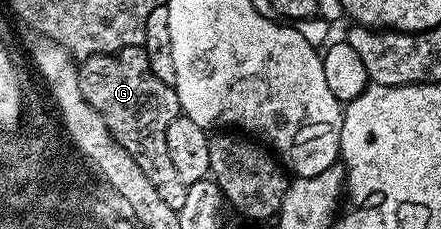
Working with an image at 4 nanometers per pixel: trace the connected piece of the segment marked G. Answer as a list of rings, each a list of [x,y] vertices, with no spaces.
[[[141,46],[106,52],[104,56],[88,56],[78,69],[85,102],[98,110],[107,131],[131,155],[133,162],[137,162],[145,178],[157,186],[157,194],[165,198],[168,206],[178,210],[185,202],[188,185],[181,182],[169,159],[169,146],[165,146],[165,130],[169,130],[169,122],[181,114],[174,87],[153,74],[147,52]]]

